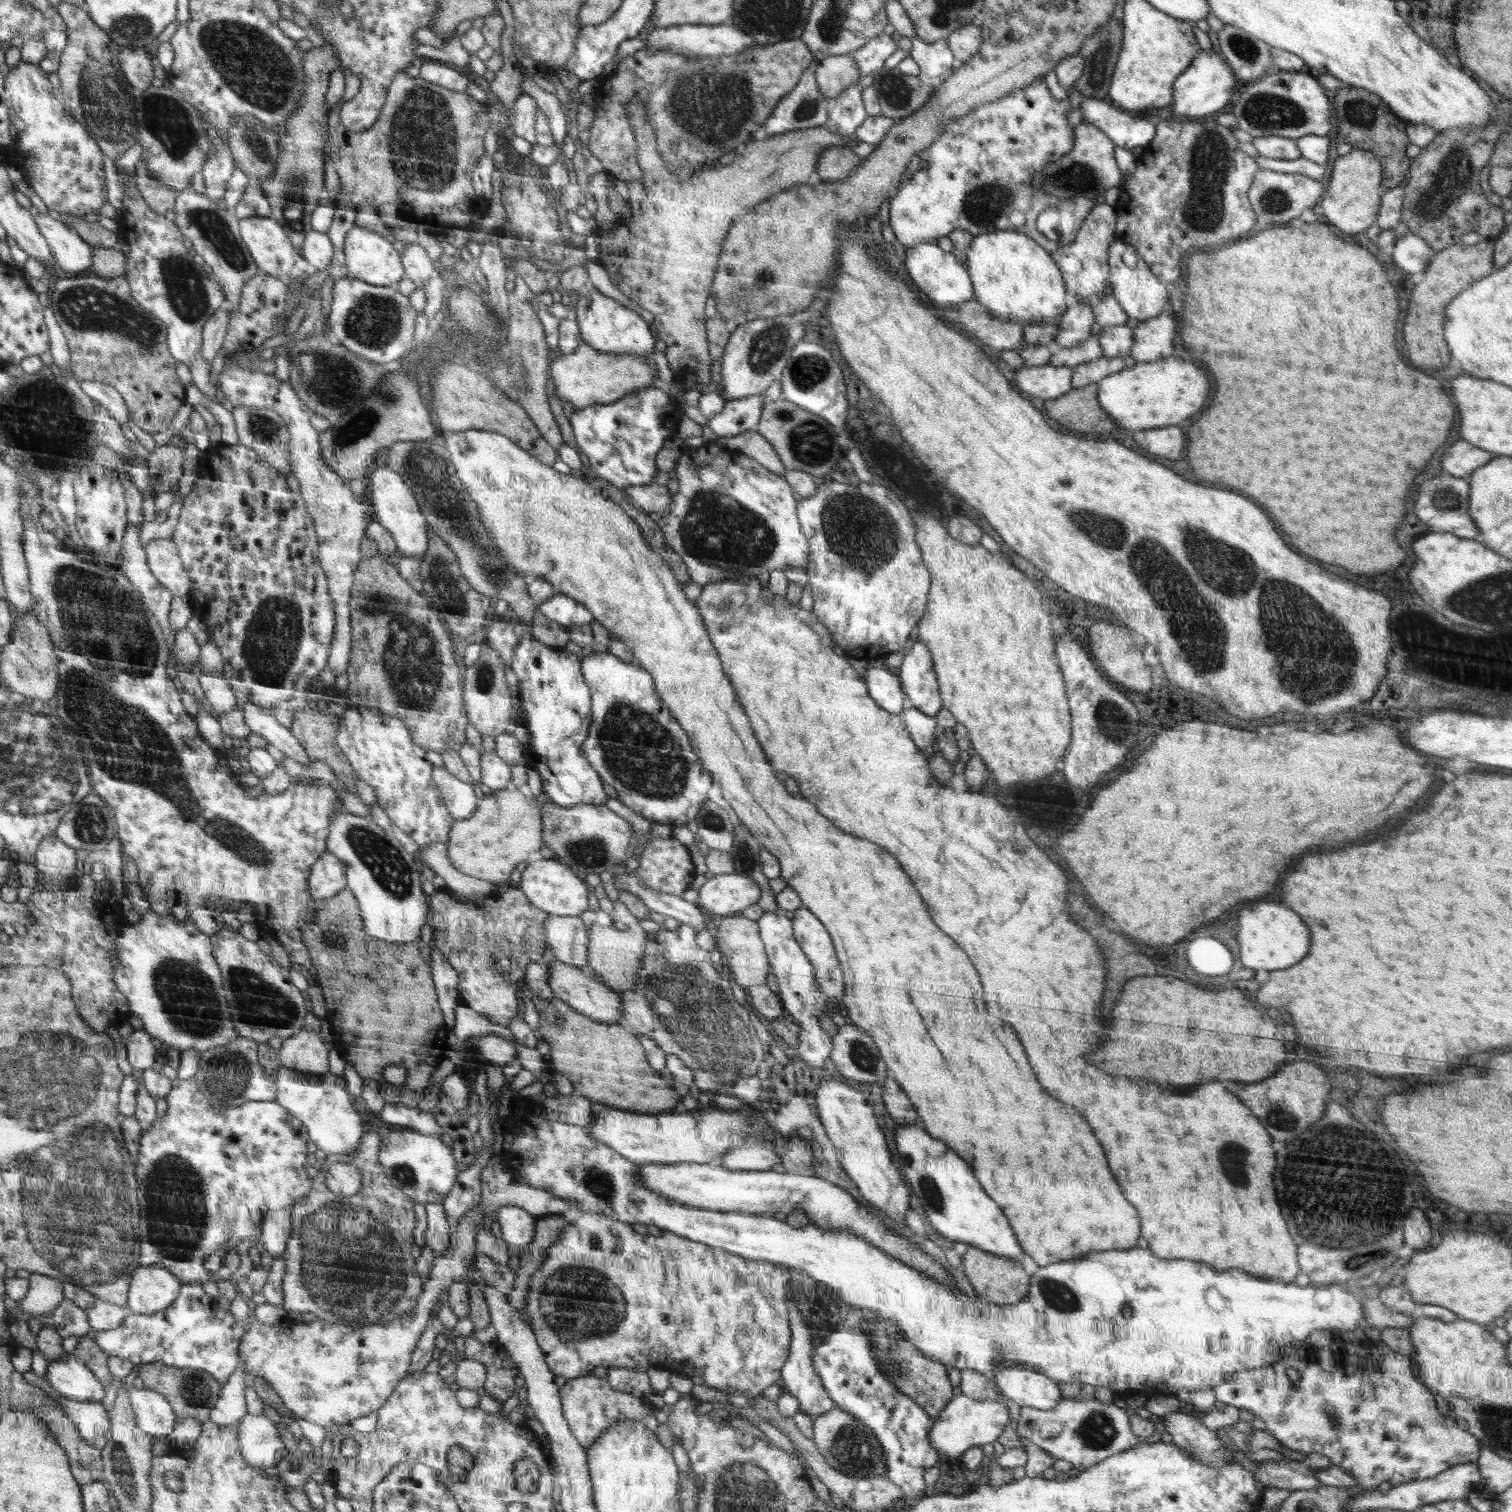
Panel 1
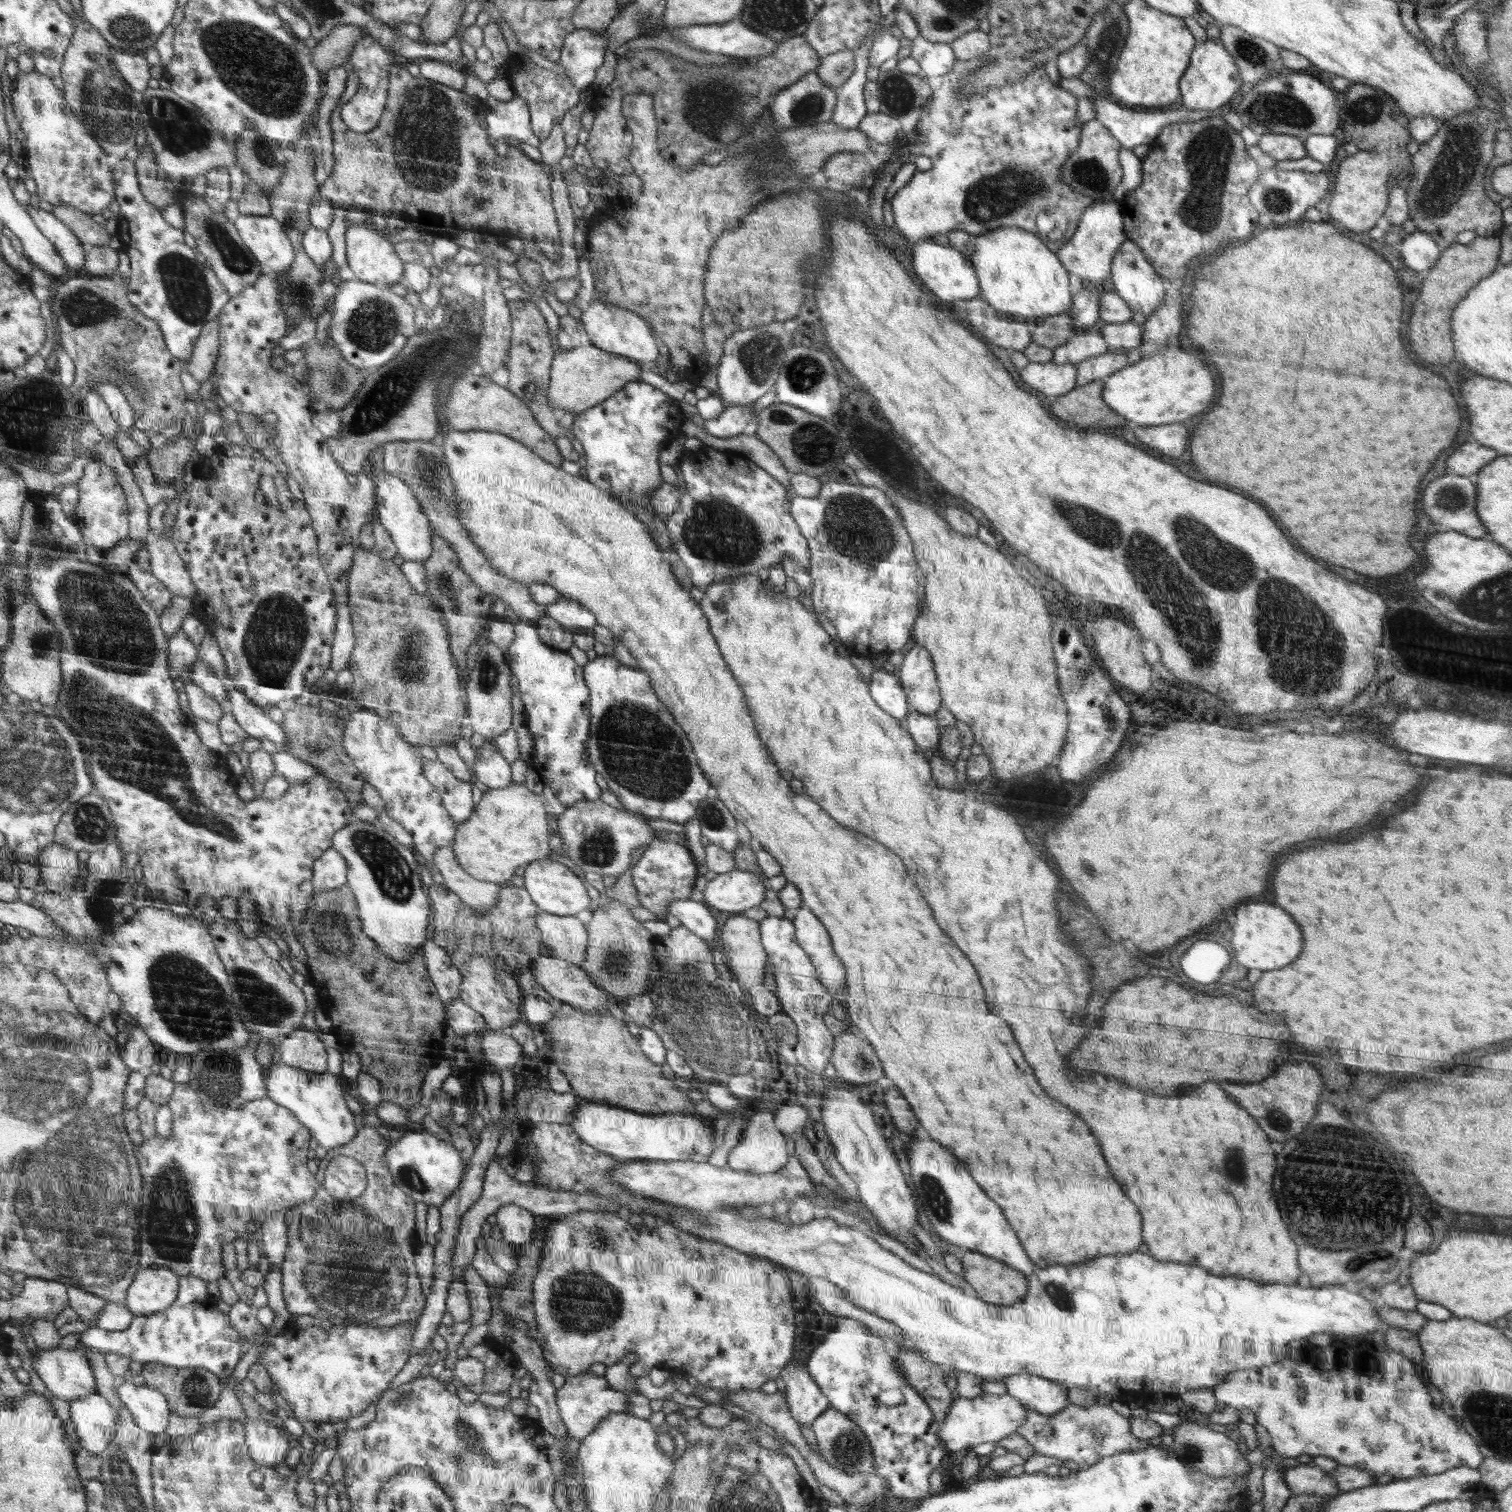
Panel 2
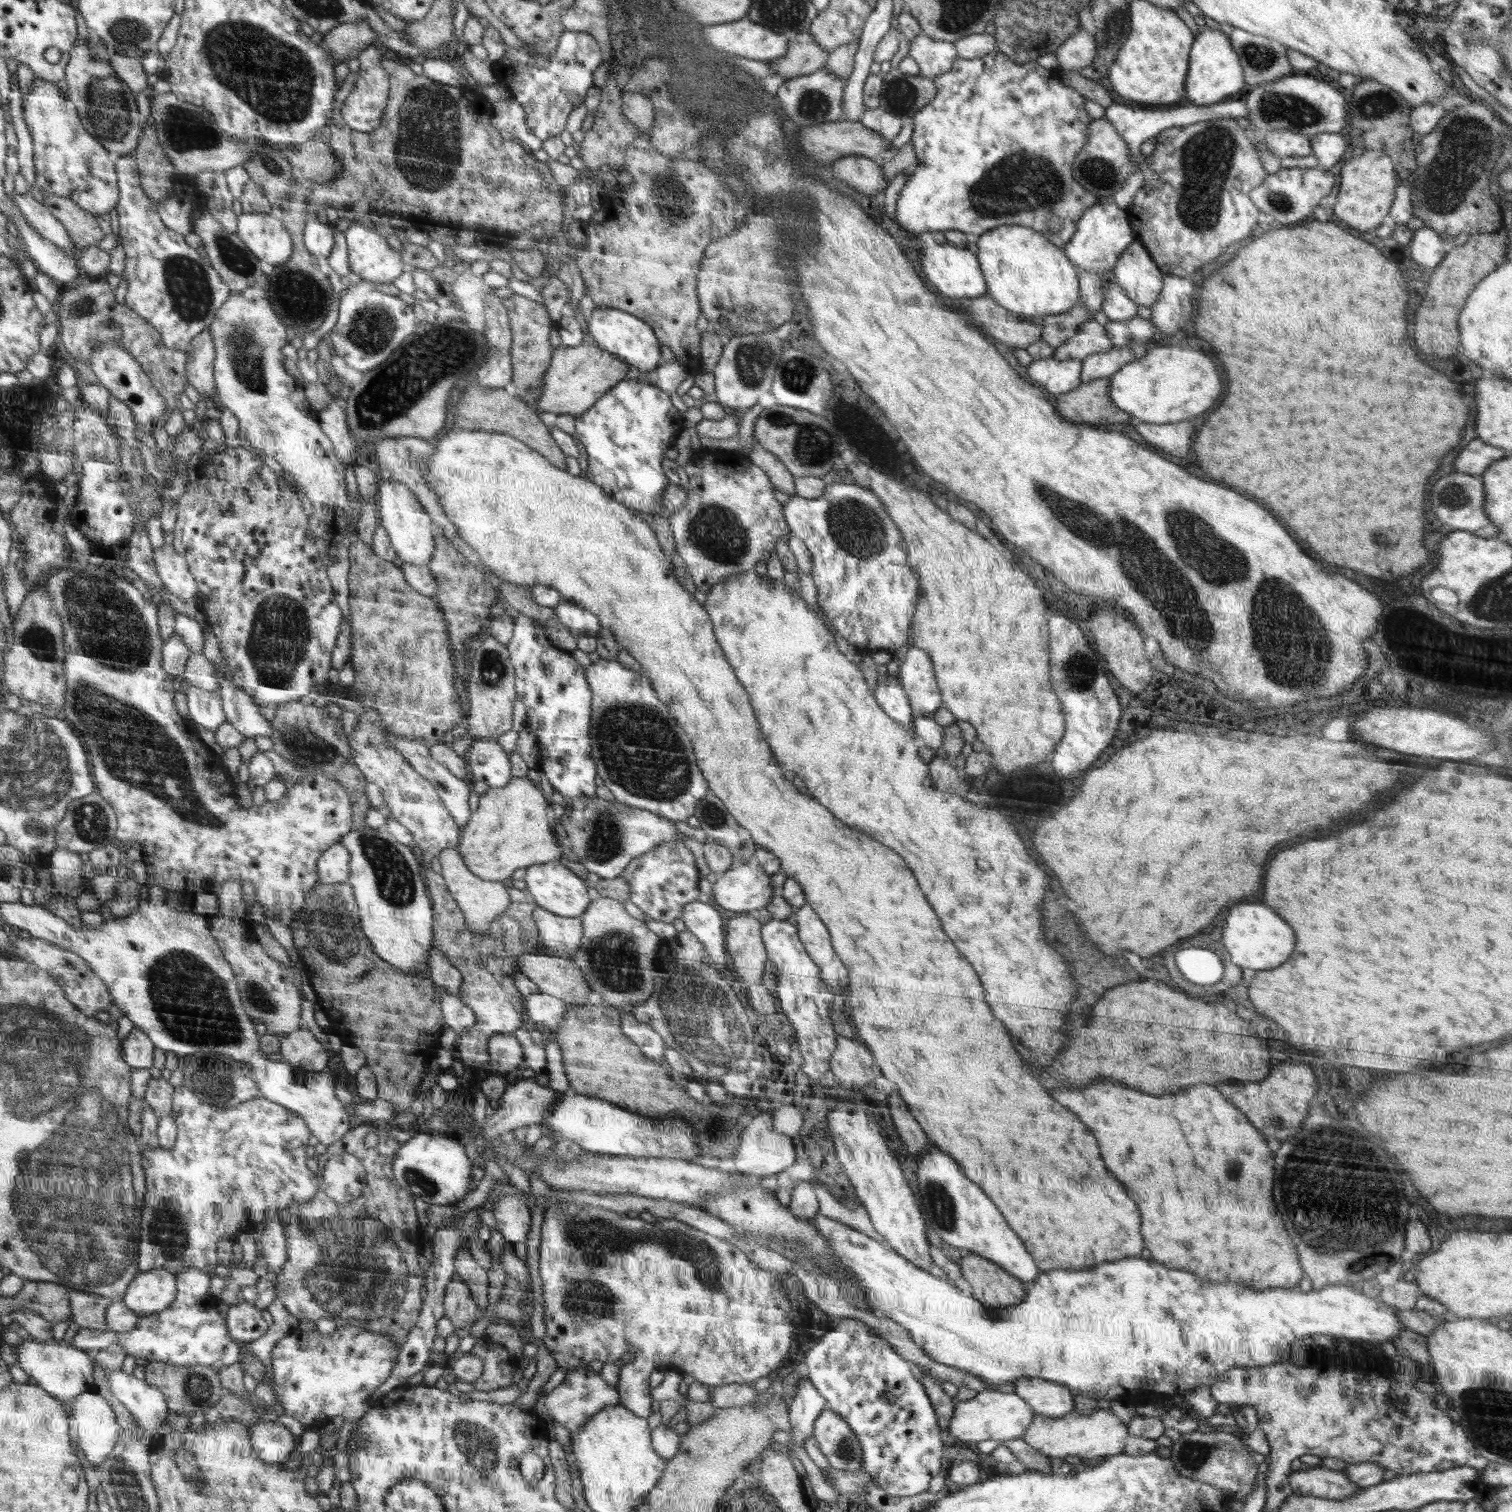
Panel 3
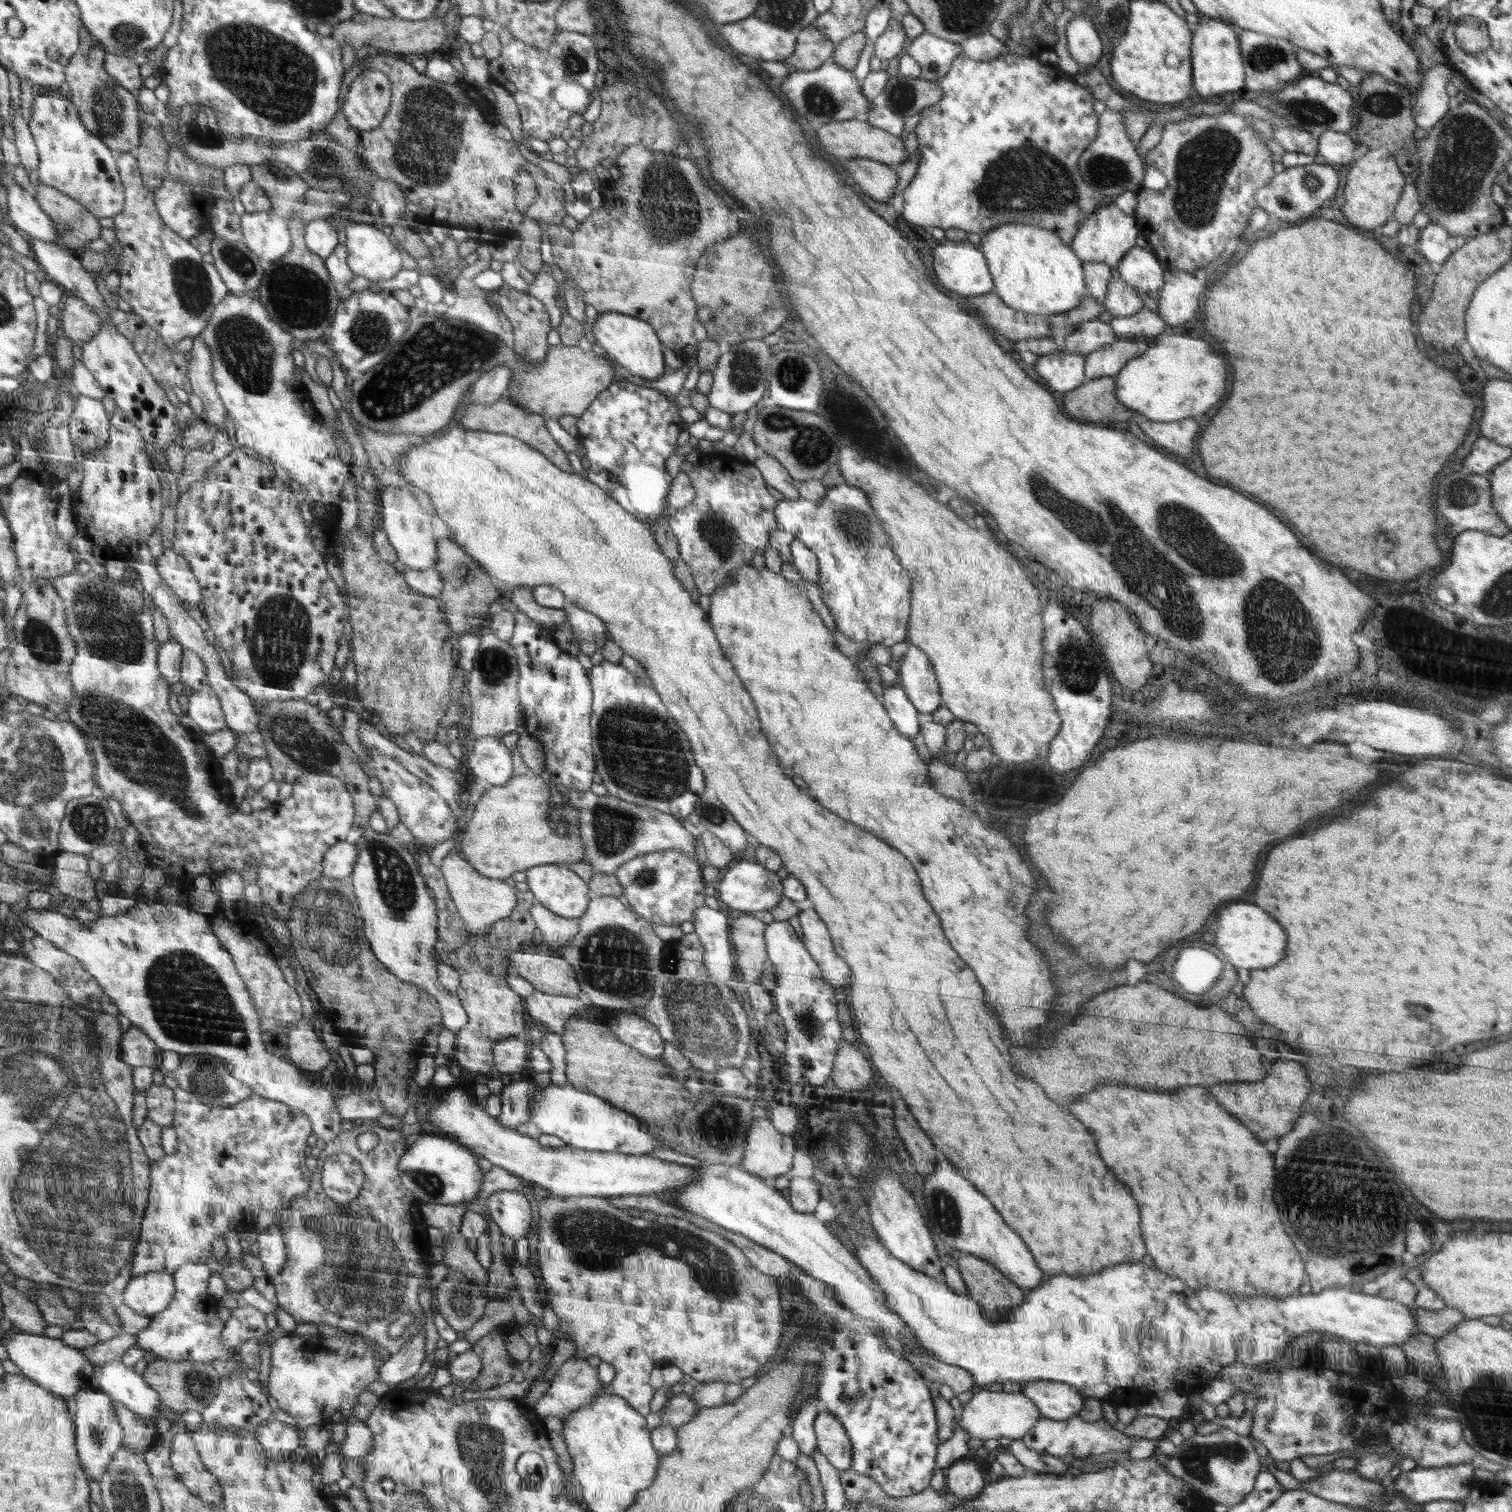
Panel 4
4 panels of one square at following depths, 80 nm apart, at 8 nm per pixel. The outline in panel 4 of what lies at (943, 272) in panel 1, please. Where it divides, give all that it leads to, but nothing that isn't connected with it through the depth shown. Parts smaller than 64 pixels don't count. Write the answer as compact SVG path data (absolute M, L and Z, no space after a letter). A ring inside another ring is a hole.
M944 242L940 246L936 244L931 254L935 279L943 288L962 296L985 295L993 290L994 283L981 247L970 242Z

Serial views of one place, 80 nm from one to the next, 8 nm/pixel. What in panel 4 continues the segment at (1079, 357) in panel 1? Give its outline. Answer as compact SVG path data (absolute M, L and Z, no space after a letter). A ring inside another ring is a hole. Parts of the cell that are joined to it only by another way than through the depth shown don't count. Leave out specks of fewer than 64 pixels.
M1099 318L1084 322L1069 334L1065 340L1063 352L1077 352L1078 354L1090 354L1101 348L1106 348L1117 341L1113 328Z

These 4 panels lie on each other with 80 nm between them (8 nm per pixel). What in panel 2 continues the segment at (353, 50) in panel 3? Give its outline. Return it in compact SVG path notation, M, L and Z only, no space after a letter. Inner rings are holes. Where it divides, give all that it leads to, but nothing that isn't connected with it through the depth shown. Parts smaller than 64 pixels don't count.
M342 25L334 27L318 44L311 50L314 54L312 67L326 76L331 68L340 67L348 62L354 43L366 31L356 25Z

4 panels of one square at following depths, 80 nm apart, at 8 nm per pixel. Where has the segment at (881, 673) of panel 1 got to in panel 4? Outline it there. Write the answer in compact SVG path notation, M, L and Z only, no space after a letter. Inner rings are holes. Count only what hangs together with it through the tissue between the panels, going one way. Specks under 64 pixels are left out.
M898 682L885 688L882 694L885 707L889 709L889 715L893 717L894 724L903 735L907 737L920 737L920 724L918 723L918 710L910 702L906 691Z

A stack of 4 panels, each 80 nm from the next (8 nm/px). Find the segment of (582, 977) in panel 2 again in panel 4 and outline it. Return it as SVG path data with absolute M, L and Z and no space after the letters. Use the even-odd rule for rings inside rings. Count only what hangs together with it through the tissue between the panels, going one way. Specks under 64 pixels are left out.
M531 945L512 952L509 960L511 968L535 990L551 995L584 996L573 965L560 954L553 956L536 952L535 946Z

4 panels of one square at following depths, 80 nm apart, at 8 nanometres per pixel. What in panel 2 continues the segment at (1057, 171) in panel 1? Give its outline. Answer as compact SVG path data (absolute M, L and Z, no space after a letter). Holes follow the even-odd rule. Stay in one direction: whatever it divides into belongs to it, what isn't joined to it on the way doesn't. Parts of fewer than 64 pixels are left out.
M1094 119L1084 124L1081 134L1081 144L1062 166L1062 181L1073 190L1092 197L1094 203L1109 202L1110 197L1123 177L1120 161L1121 141L1114 137L1106 126Z

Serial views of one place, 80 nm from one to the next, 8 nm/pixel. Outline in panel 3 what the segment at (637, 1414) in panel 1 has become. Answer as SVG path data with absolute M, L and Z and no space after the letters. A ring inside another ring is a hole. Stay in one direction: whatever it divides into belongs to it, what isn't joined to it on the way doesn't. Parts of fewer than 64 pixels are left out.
M578 1367L576 1370L566 1372L562 1383L552 1392L543 1398L538 1398L534 1409L542 1416L550 1415L571 1434L577 1434L579 1428L584 1426L597 1412L613 1404L619 1404L620 1399L621 1395L617 1389L610 1385L600 1373L590 1368Z

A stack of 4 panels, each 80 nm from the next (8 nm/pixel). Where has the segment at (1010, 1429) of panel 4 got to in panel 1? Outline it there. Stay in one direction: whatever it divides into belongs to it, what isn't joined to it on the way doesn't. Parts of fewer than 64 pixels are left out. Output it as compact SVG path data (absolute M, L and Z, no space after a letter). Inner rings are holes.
M960 1394L946 1406L940 1418L936 1420L936 1424L930 1432L930 1441L938 1452L942 1452L950 1458L962 1457L969 1448L994 1442L1000 1438L1007 1426L1015 1428L1017 1423L1012 1422L1008 1416L1005 1400L974 1400L973 1397Z

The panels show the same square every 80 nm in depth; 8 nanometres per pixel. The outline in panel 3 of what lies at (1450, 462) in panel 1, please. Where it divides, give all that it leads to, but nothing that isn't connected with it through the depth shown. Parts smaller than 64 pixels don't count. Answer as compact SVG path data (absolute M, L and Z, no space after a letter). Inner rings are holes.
M1472 440L1456 458L1454 468L1464 474L1480 476L1493 462L1506 457L1506 451L1480 440Z

